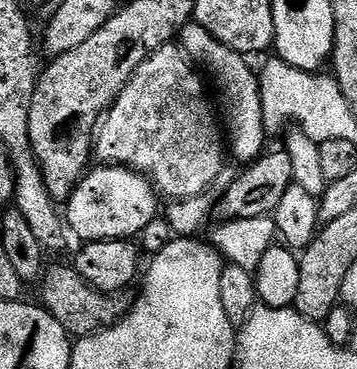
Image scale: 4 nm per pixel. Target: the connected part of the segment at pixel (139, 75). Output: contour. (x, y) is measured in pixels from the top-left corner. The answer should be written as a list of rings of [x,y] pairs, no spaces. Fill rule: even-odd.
[[[166,43],[136,69],[115,104],[102,116],[93,136],[93,151],[104,164],[130,167],[147,176],[160,196],[174,201],[196,198],[212,185],[225,166],[225,131],[216,108],[207,100],[208,84],[182,46]]]

